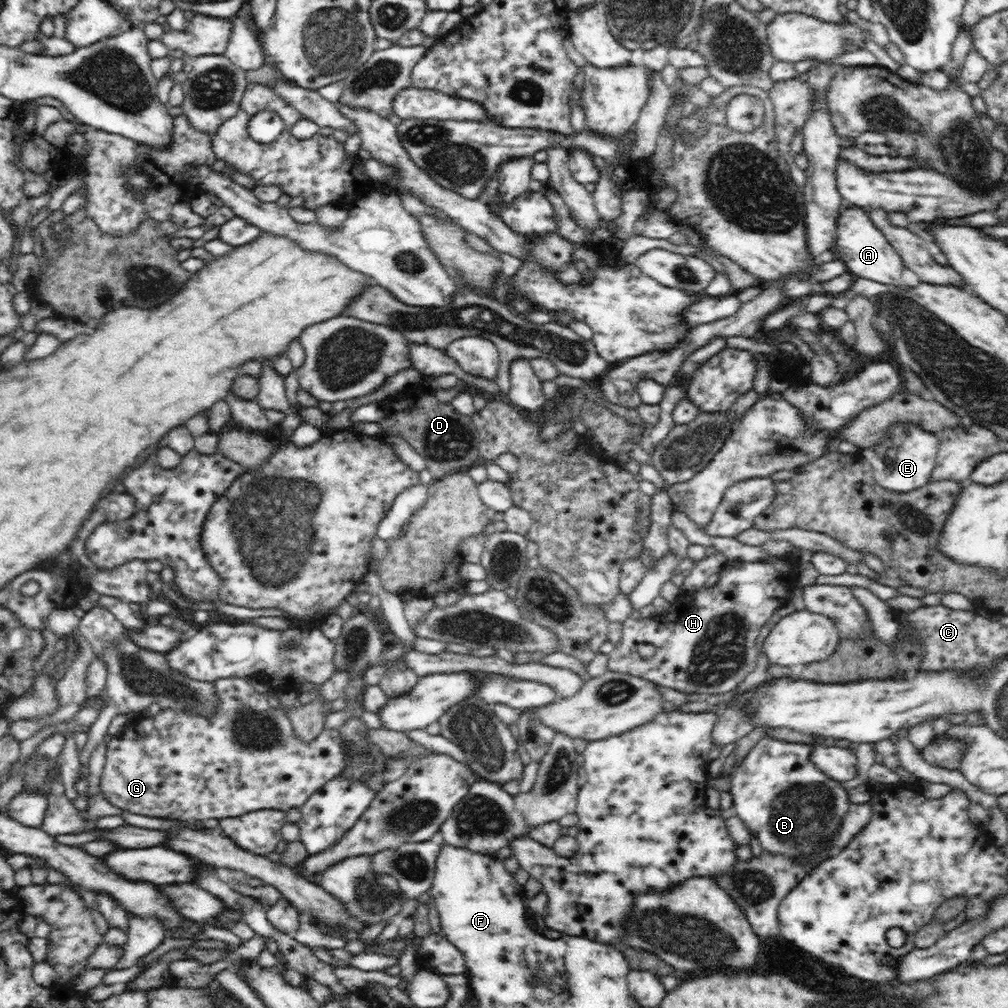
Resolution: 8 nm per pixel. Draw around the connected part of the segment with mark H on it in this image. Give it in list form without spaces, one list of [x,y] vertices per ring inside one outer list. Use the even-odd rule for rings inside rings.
[[[768,557],[761,561],[729,561],[722,568],[718,582],[713,587],[702,587],[696,594],[680,593],[680,596],[671,604],[671,608],[662,615],[656,615],[653,618],[640,618],[639,616],[632,615],[623,622],[621,641],[619,645],[611,646],[613,651],[608,655],[607,668],[610,671],[618,671],[621,673],[630,674],[635,677],[645,678],[650,682],[658,684],[660,687],[666,689],[674,689],[687,694],[701,694],[703,697],[714,694],[724,694],[724,692],[730,692],[734,688],[738,688],[738,685],[750,672],[754,670],[759,655],[759,650],[756,648],[756,641],[758,641],[758,634],[760,630],[763,630],[766,623],[772,618],[774,612],[784,606],[789,600],[791,600],[792,589],[797,586],[796,578],[799,575],[799,564],[796,559],[790,559],[789,557]],[[638,644],[652,644],[655,648],[654,656],[648,659],[642,659],[638,653]]]

